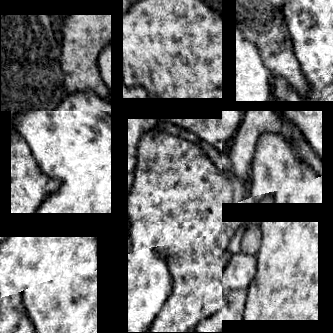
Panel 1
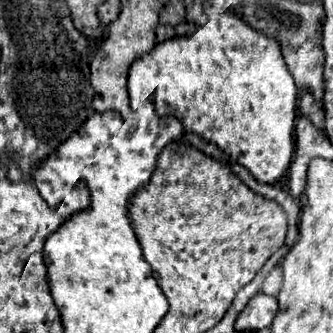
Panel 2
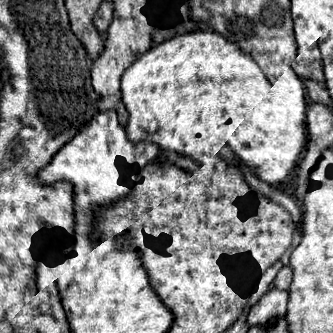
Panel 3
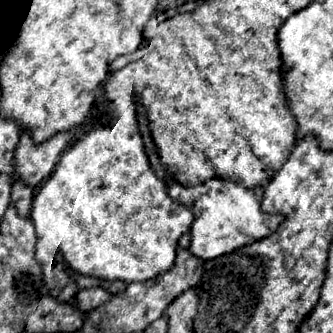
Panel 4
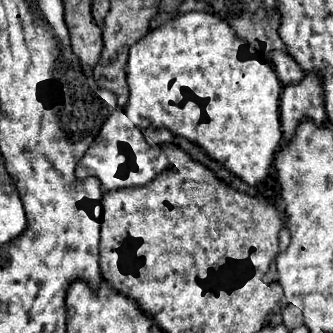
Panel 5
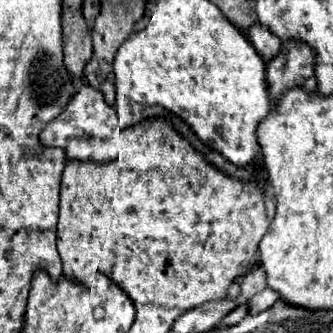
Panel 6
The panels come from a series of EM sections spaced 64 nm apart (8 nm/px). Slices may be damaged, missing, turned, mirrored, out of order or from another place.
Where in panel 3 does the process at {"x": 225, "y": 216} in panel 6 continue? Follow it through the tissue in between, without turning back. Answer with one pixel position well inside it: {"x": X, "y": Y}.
{"x": 208, "y": 242}

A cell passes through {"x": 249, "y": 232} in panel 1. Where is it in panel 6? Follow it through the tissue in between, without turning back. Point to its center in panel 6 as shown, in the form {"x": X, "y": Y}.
{"x": 253, "y": 283}

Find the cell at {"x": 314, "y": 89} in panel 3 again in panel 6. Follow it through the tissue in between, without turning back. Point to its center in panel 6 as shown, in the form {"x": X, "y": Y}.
{"x": 268, "y": 46}

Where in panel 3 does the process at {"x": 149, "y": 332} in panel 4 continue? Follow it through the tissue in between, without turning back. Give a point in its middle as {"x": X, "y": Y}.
{"x": 104, "y": 16}

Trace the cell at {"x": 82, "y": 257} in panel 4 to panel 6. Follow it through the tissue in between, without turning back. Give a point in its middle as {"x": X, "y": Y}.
{"x": 181, "y": 55}

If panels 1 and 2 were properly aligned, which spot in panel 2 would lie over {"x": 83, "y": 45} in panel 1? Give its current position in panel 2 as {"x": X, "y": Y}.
{"x": 115, "y": 57}

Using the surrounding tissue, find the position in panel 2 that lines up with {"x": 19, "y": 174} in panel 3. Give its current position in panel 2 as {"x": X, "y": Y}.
{"x": 23, "y": 187}

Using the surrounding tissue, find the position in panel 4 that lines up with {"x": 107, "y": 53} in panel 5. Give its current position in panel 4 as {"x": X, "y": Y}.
{"x": 174, "y": 286}

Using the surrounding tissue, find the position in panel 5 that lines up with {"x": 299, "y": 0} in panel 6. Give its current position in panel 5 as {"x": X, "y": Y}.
{"x": 317, "y": 17}

